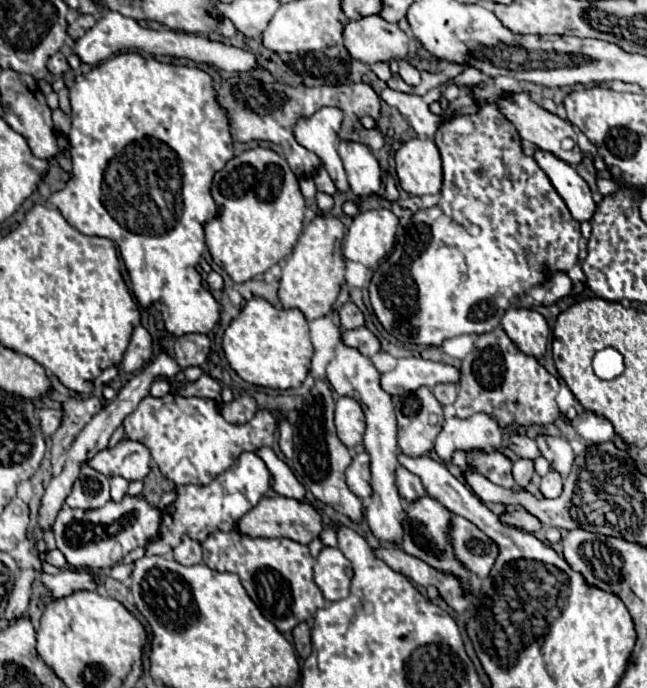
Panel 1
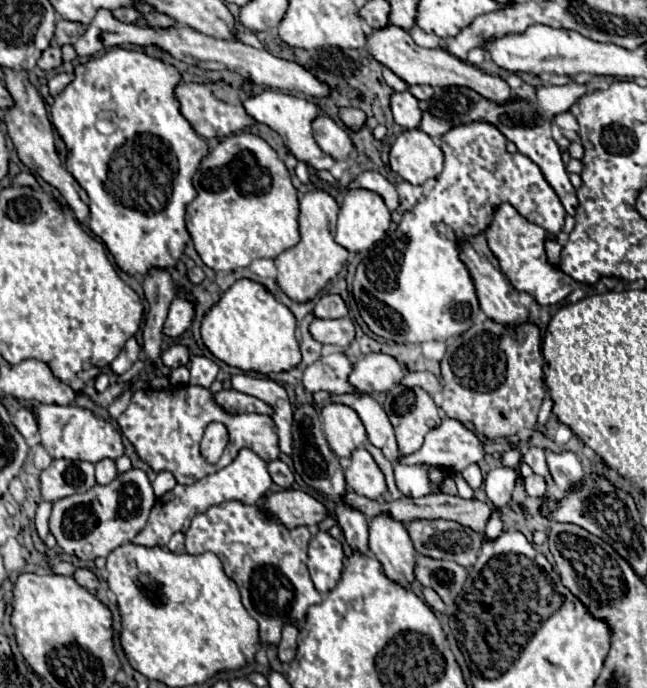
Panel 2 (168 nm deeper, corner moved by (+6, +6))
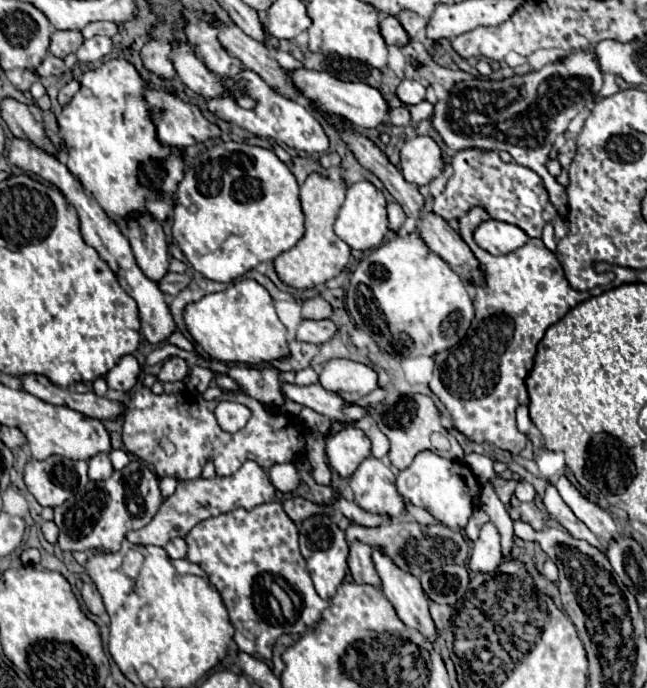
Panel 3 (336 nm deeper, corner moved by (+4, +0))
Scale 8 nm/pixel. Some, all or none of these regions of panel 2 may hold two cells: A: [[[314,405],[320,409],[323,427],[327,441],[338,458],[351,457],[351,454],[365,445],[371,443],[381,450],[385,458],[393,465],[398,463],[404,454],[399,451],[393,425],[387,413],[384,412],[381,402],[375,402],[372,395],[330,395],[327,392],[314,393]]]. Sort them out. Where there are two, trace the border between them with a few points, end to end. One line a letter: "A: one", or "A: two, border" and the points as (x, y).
A: two, border (320, 409), (331, 401), (348, 404), (358, 415), (364, 427), (367, 441)

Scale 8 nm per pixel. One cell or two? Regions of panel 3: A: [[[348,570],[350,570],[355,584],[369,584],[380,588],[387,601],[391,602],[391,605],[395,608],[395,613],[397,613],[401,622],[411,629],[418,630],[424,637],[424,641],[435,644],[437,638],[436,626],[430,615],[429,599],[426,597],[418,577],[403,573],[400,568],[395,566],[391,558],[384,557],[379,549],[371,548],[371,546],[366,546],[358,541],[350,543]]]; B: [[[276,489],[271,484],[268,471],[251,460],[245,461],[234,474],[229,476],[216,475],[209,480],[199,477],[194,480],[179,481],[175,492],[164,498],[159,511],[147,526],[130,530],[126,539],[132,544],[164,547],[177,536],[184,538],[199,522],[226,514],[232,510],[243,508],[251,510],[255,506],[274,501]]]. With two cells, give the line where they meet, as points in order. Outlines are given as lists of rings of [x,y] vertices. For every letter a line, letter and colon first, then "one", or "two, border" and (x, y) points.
A: two, border (374, 549), (371, 553), (371, 559), (381, 583), (380, 587)
B: one

